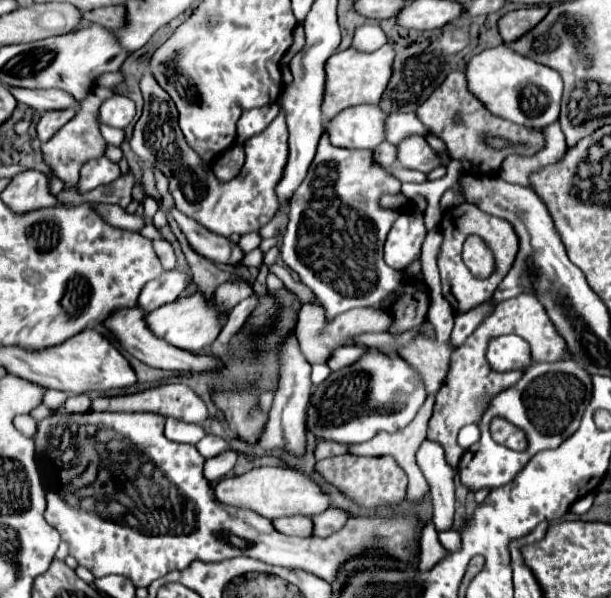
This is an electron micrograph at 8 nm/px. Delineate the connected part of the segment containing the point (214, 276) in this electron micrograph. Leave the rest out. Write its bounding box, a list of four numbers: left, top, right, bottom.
[166,215,240,301]

